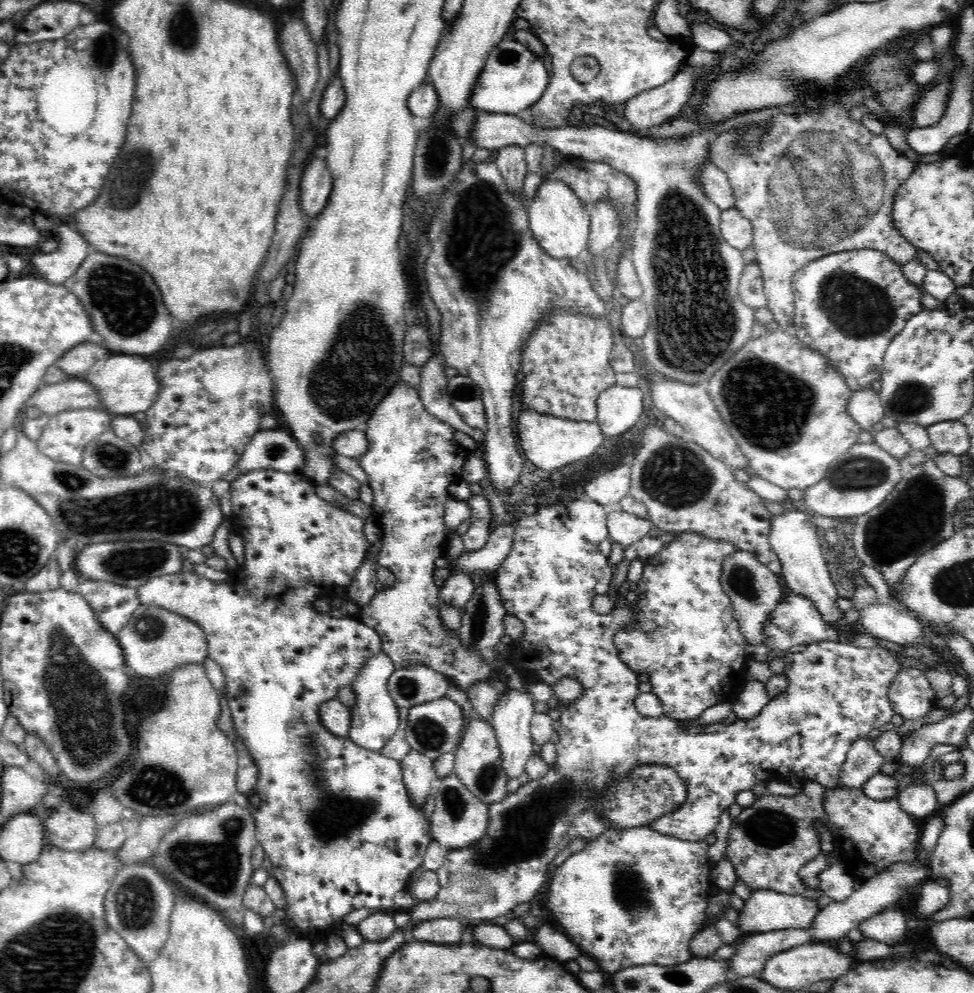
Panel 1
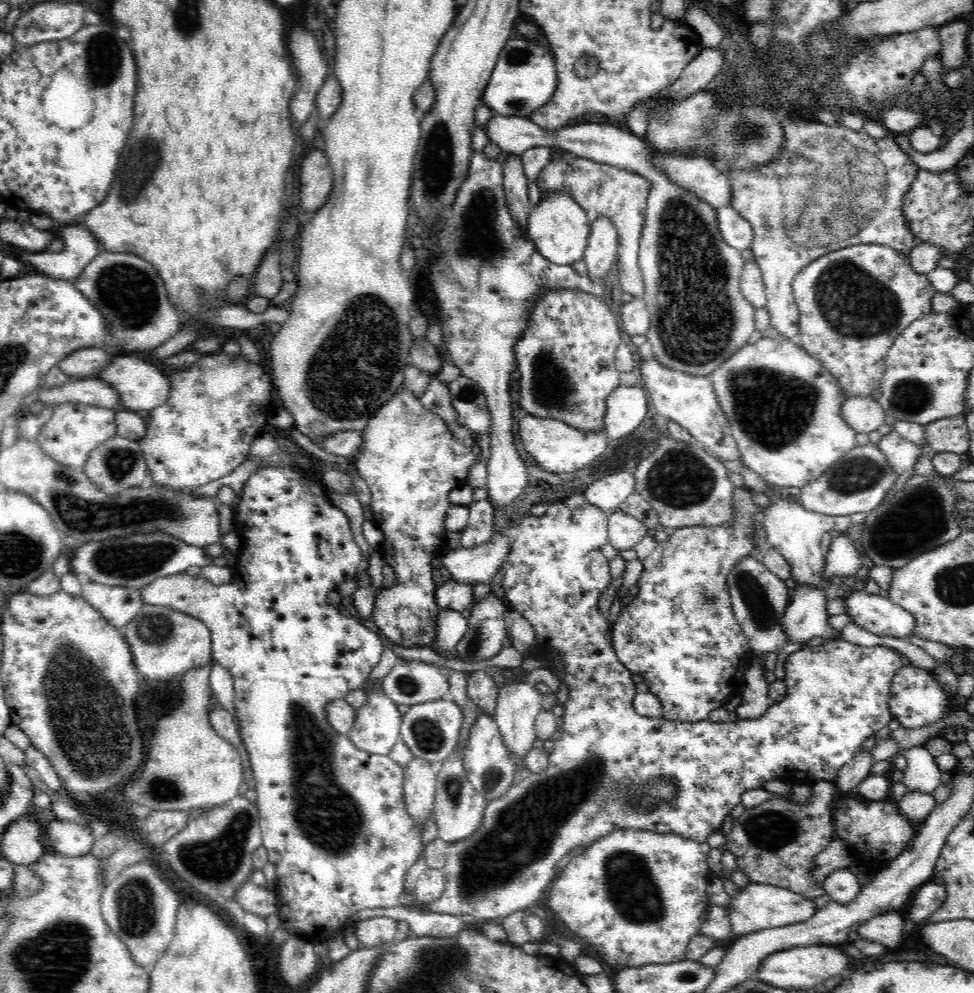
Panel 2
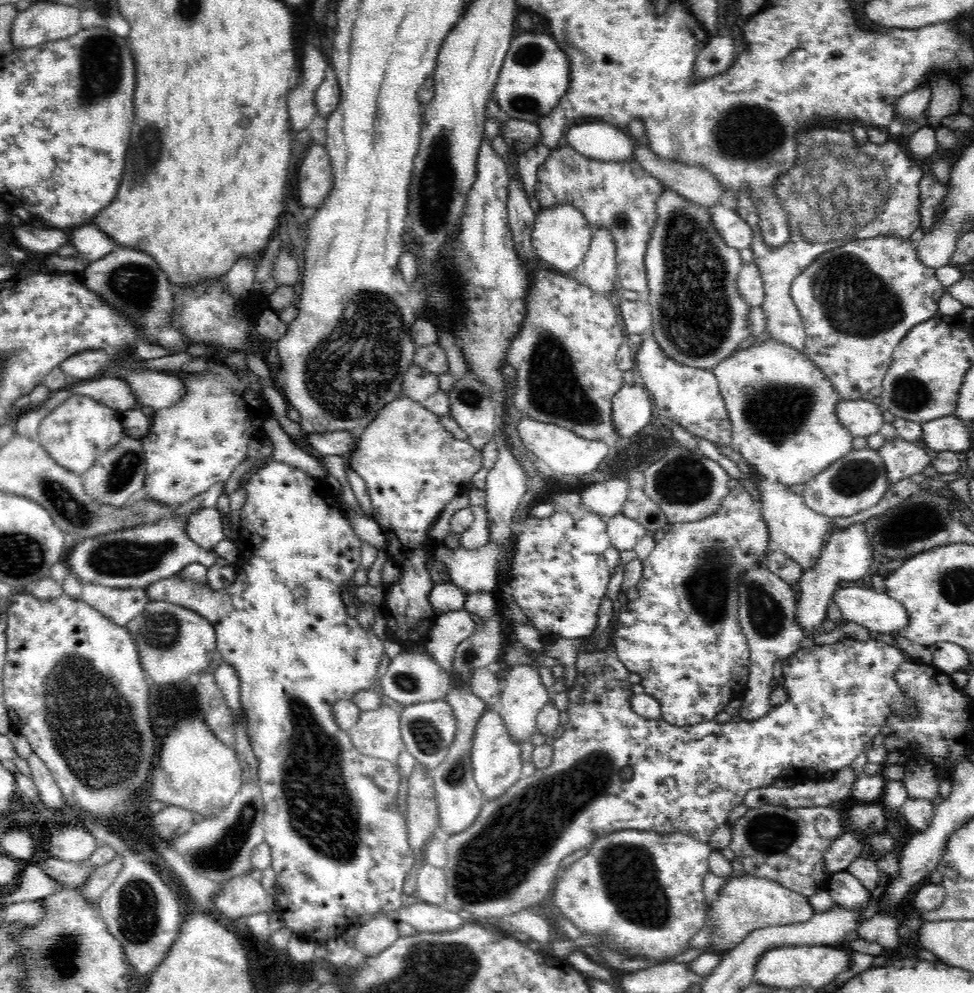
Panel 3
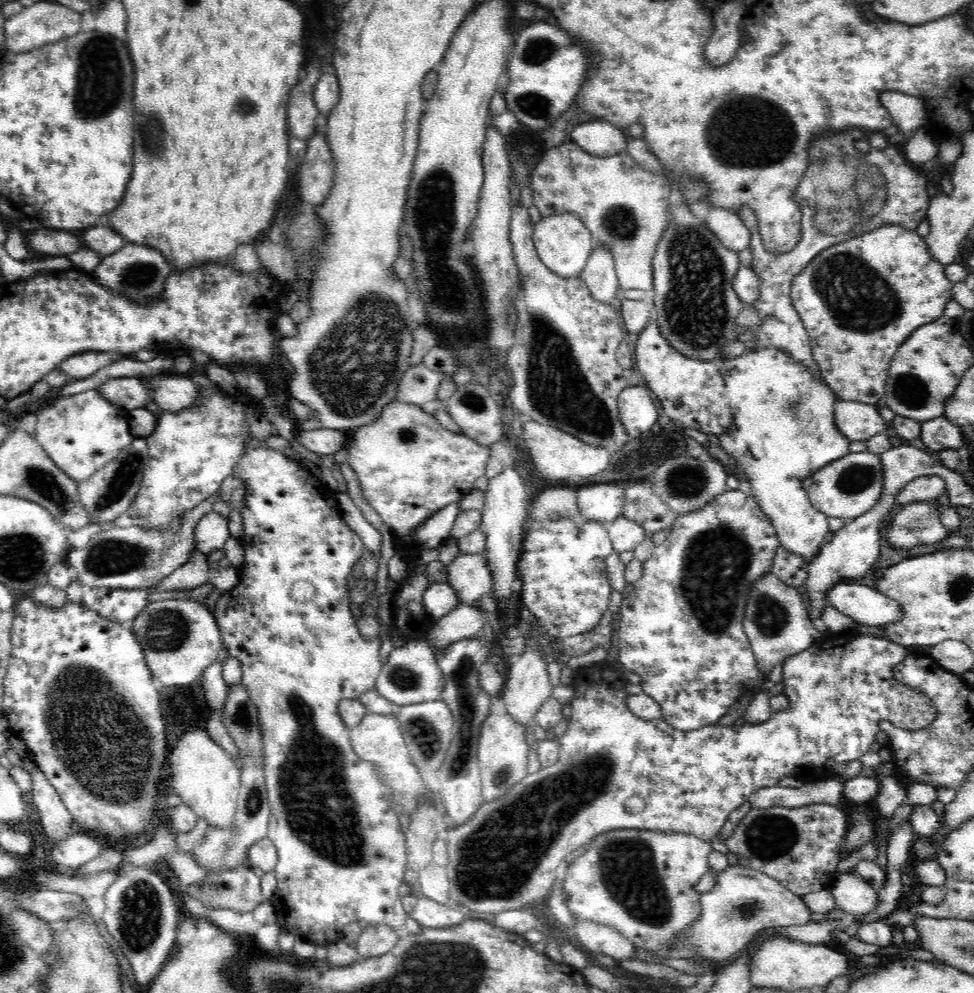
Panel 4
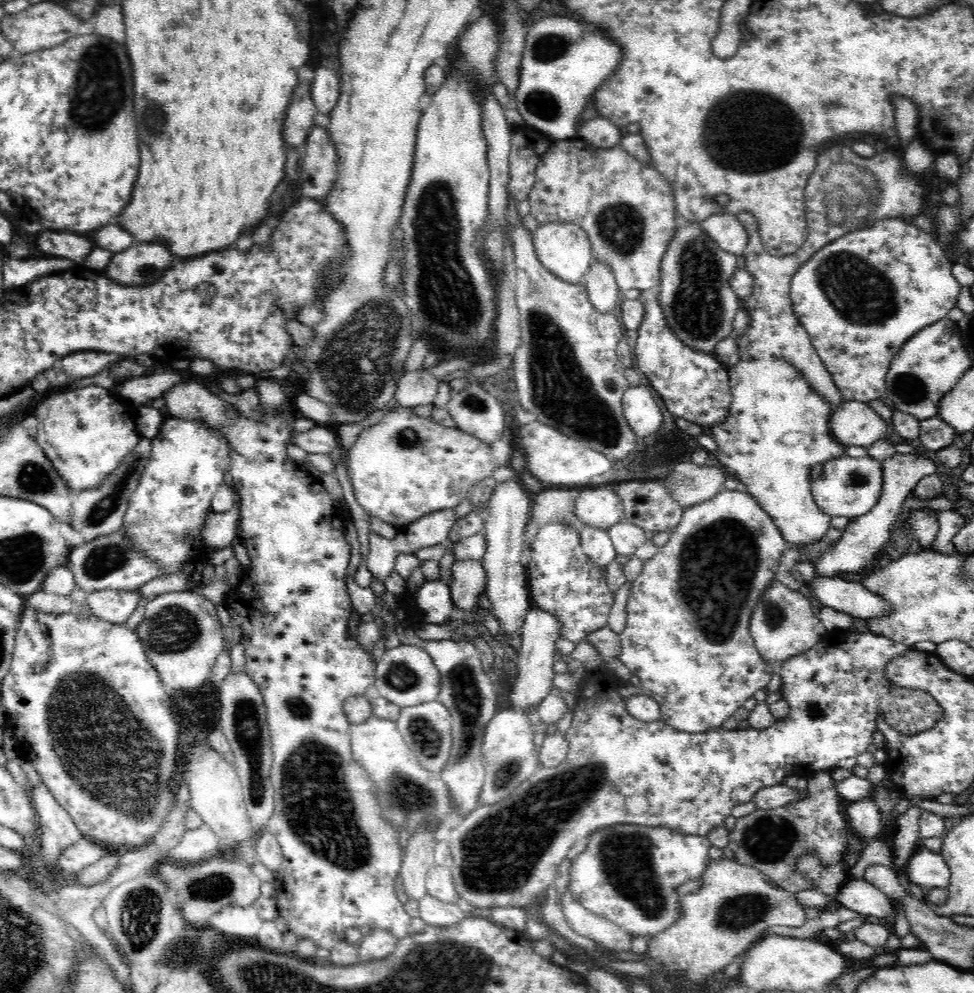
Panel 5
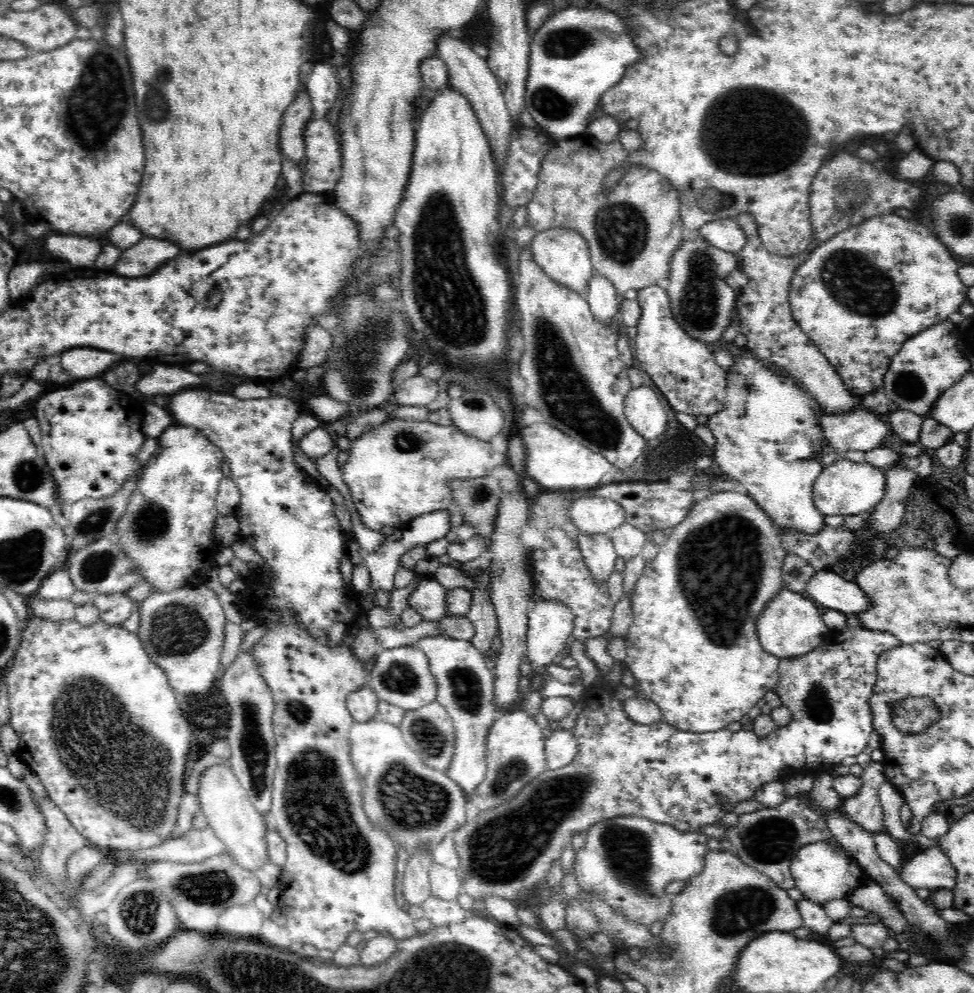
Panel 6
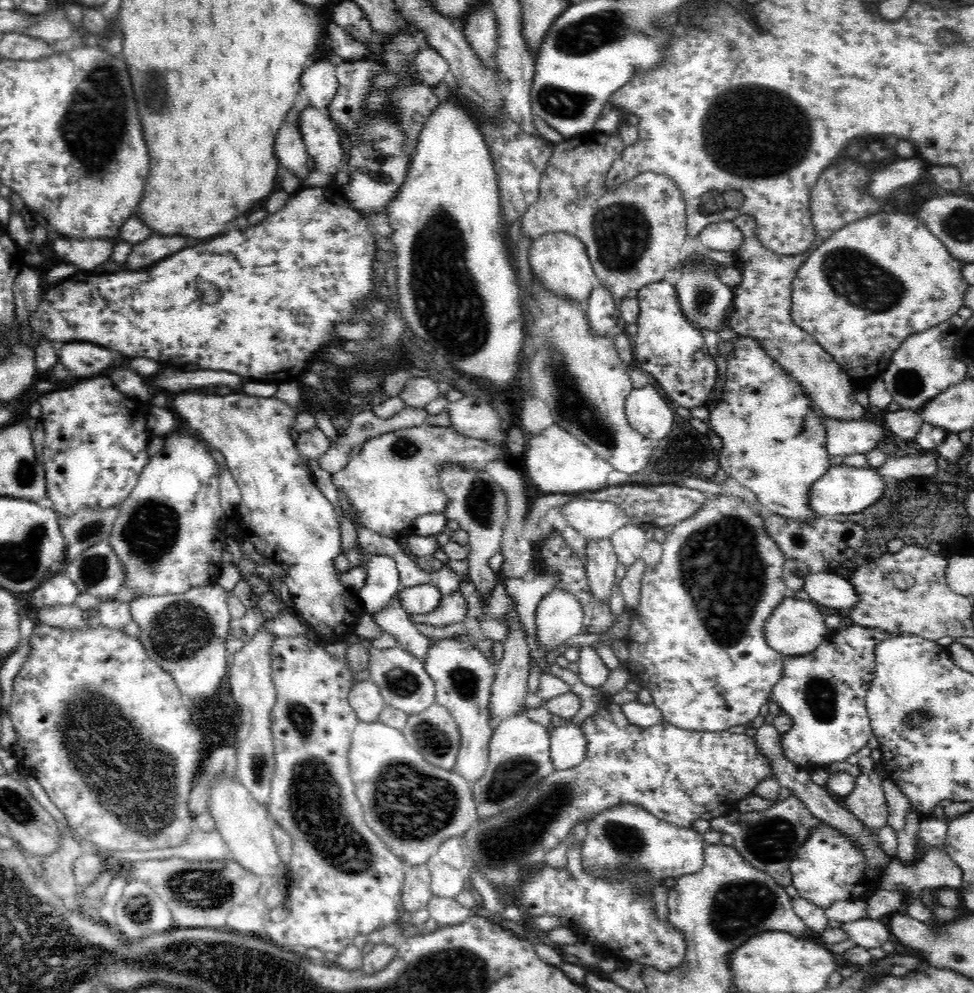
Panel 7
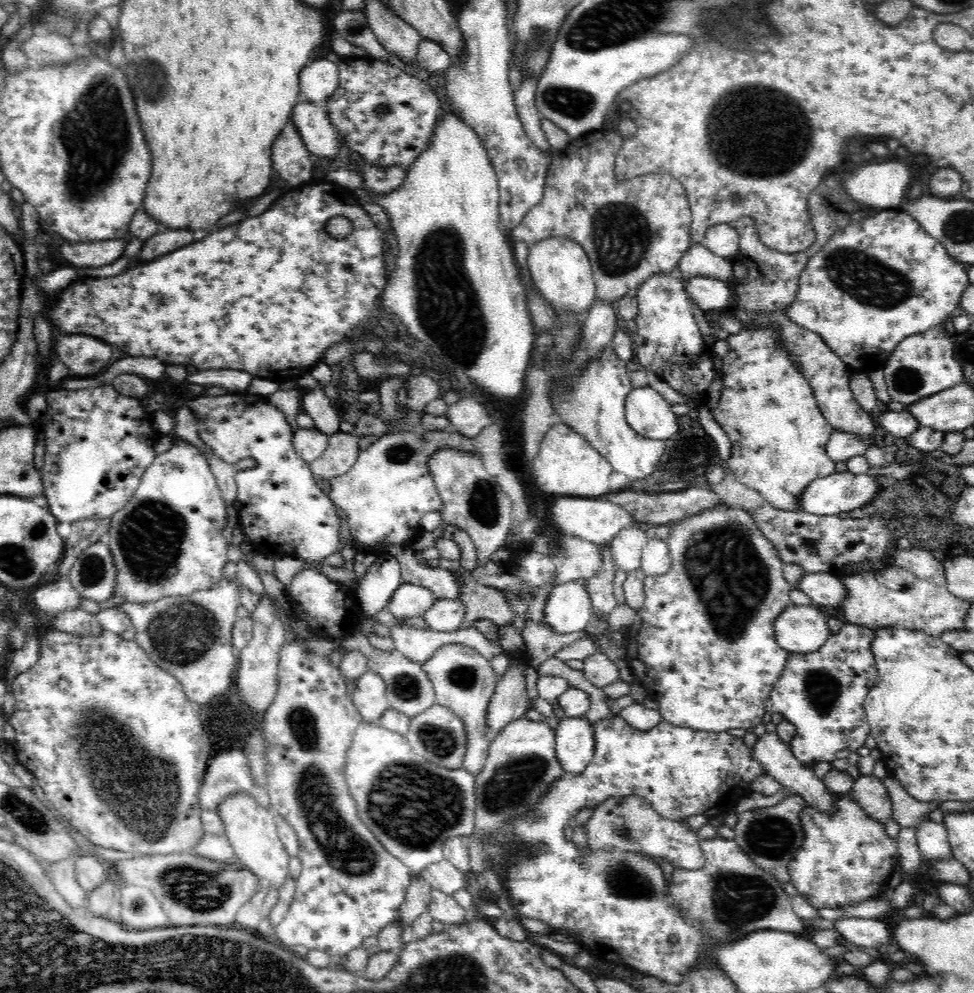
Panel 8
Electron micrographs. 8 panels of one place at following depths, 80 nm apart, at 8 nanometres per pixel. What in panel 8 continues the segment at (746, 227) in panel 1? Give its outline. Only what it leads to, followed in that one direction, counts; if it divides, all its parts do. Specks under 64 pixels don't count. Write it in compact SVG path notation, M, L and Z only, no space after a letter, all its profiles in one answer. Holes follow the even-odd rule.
M730 223L717 224L707 231L701 245L720 257L735 261L739 259L740 234Z

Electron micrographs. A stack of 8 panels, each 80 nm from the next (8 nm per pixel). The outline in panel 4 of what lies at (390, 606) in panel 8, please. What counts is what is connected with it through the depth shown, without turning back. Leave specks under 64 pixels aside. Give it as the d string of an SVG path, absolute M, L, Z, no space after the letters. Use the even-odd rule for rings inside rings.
M448 582L430 583L424 591L423 603L426 612L437 622L442 616L450 614L460 604L460 600Z

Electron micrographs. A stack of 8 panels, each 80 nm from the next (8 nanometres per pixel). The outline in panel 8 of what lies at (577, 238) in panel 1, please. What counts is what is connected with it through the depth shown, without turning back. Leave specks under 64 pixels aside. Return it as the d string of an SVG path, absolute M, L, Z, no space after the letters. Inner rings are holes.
M550 237L529 248L531 279L554 311L588 313L596 302L597 286L589 256L579 243L564 237Z

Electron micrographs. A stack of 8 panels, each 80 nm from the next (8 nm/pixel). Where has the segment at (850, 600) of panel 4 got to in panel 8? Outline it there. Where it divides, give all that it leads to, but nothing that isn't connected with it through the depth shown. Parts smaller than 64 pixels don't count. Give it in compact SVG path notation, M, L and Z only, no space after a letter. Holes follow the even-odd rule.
M804 573L794 588L807 594L811 598L811 604L816 607L841 606L846 592L839 573Z

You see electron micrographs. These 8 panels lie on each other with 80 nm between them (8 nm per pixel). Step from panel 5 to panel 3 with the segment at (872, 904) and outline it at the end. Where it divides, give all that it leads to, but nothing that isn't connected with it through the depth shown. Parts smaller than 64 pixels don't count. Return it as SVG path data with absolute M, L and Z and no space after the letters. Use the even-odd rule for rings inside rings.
M846 870L832 873L826 888L835 904L845 910L860 910L868 906L870 890Z

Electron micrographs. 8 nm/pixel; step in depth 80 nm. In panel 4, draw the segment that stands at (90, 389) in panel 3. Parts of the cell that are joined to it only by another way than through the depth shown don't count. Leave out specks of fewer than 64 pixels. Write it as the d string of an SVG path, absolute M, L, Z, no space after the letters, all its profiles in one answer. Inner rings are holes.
M140 377L108 380L97 389L102 393L102 397L127 411L142 408L150 401L150 385Z

